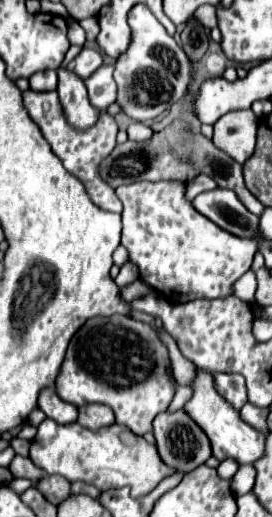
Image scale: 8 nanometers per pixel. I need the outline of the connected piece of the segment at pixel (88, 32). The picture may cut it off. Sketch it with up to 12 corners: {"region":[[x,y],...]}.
{"region":[[95,18],[81,20],[87,42],[85,46],[93,46],[99,34],[99,24]]}

